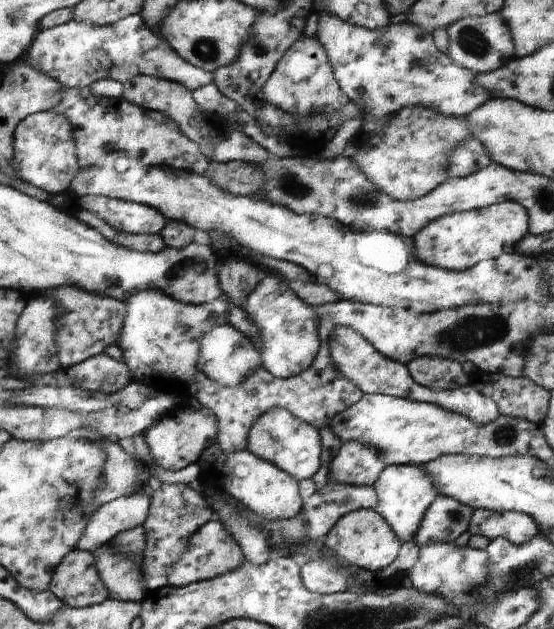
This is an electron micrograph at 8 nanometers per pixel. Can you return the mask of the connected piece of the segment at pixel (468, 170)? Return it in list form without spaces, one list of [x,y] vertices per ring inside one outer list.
[[[471,139],[459,142],[454,155],[450,160],[450,177],[463,177],[474,175],[483,168],[490,167],[494,163],[490,150],[482,144],[482,141]]]

